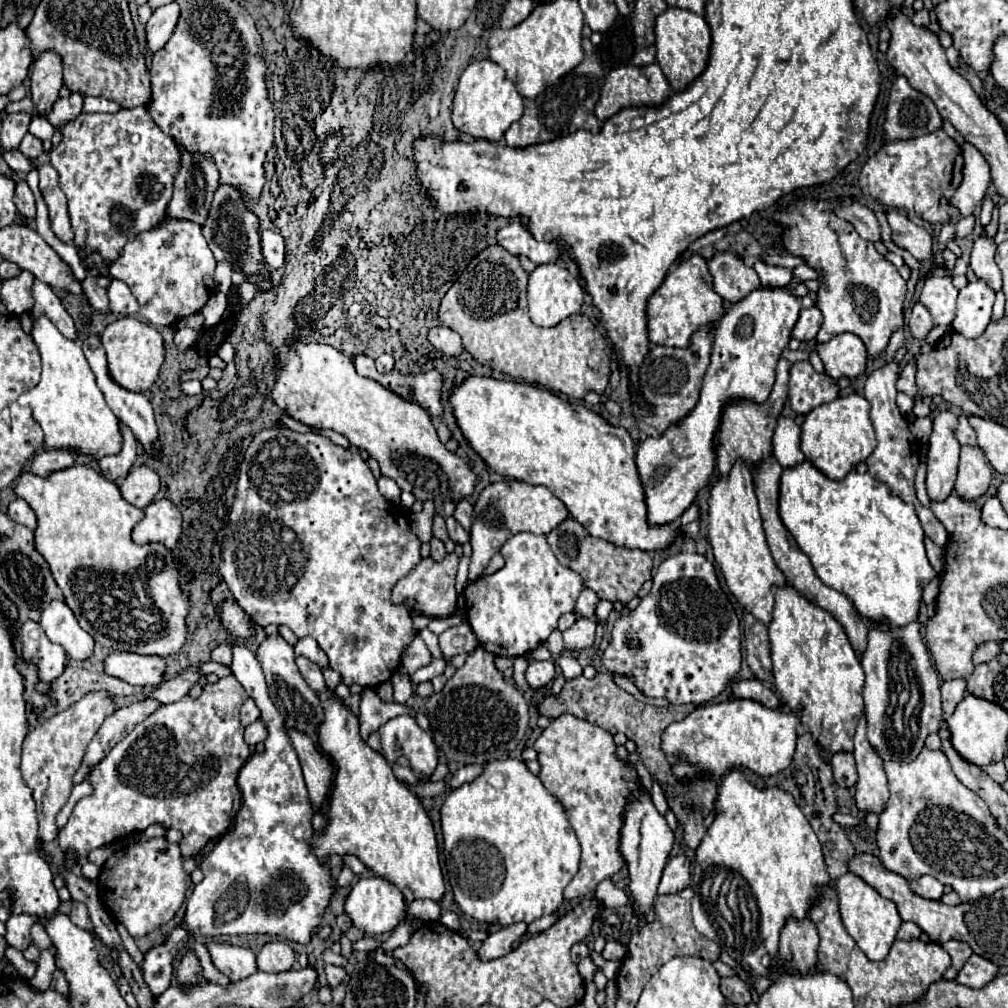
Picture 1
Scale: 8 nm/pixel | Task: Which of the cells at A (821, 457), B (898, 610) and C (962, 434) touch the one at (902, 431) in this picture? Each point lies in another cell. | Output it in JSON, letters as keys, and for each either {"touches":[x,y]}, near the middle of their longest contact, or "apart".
{"A":{"touches":[872,426]},"B":{"touches":[899,498]},"C":"apart"}

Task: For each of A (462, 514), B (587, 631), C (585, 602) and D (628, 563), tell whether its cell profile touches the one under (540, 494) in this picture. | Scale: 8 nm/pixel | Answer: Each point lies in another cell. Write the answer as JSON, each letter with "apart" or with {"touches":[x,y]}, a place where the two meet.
{"A":{"touches":[471,518]},"B":"apart","C":"apart","D":{"touches":[556,525]}}

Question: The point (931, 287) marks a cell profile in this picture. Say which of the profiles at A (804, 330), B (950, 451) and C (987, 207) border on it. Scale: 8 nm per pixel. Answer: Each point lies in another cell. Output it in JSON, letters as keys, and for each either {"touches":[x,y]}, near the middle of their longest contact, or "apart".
{"A":"apart","B":"apart","C":"apart"}

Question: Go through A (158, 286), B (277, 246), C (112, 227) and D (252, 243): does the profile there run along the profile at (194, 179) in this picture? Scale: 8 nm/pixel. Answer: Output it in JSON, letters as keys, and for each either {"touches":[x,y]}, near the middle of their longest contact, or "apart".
{"A":{"touches":[184,218]},"B":"apart","C":{"touches":[174,177]},"D":{"touches":[209,204]}}

